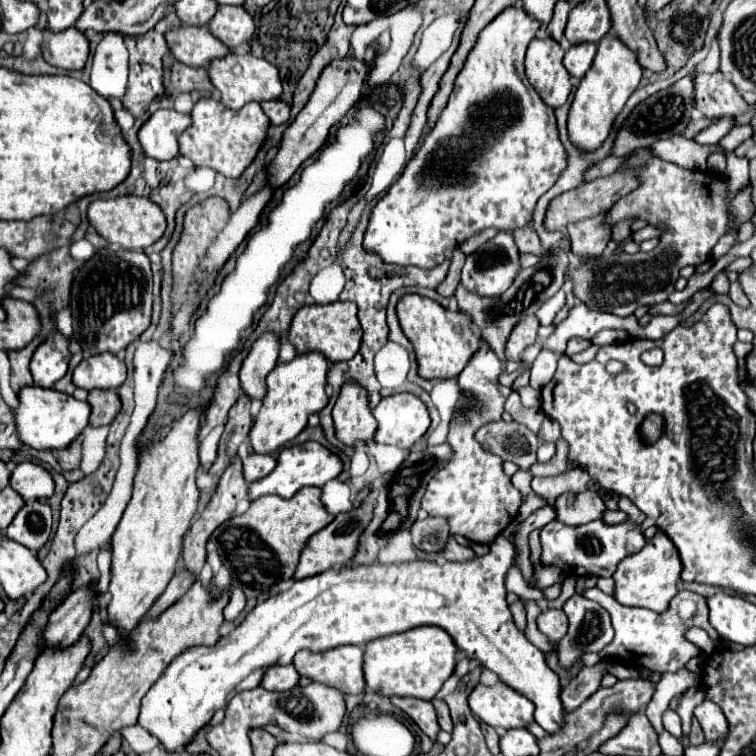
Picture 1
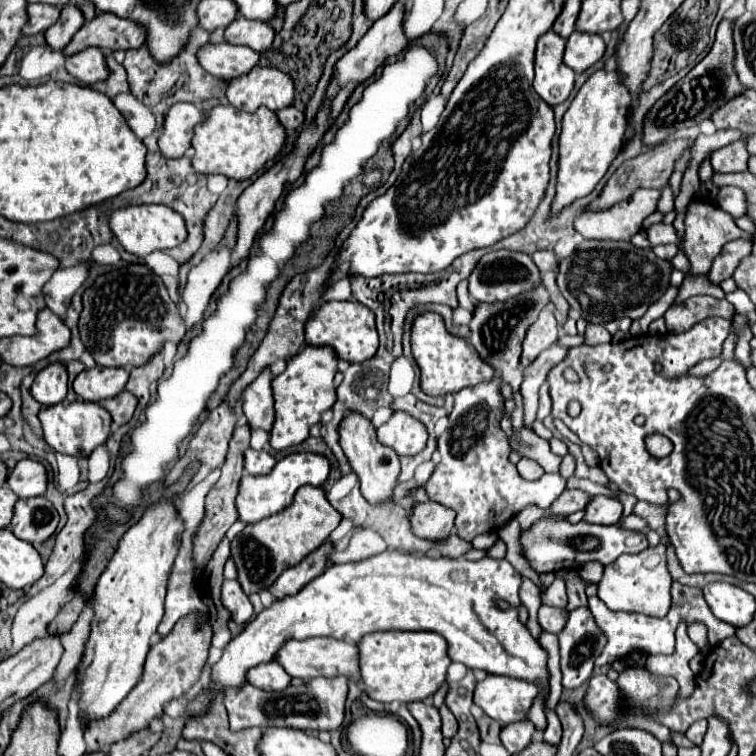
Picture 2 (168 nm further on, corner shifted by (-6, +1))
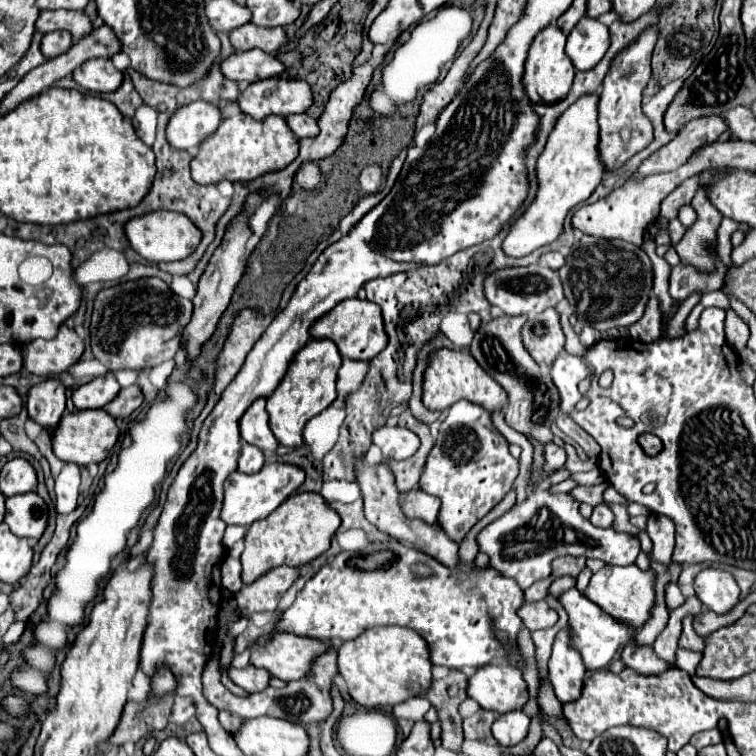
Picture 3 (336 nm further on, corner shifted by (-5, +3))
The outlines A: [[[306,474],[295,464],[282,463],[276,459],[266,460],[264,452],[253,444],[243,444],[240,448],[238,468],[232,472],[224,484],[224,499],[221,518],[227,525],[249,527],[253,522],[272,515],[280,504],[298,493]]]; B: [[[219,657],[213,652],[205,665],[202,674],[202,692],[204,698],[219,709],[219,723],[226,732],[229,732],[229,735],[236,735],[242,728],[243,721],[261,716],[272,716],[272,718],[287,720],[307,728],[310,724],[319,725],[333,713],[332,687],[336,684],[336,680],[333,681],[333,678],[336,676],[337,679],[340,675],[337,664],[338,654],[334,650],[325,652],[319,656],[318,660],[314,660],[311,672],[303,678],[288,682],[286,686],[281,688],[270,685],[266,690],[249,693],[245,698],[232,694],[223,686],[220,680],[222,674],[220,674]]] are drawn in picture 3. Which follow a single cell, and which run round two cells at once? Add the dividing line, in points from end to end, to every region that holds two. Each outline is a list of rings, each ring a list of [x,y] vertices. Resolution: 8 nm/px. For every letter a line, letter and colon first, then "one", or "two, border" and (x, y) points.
A: two, border (267, 460), (253, 473), (236, 470)
B: two, border (219, 711), (224, 709), (238, 715), (243, 720)

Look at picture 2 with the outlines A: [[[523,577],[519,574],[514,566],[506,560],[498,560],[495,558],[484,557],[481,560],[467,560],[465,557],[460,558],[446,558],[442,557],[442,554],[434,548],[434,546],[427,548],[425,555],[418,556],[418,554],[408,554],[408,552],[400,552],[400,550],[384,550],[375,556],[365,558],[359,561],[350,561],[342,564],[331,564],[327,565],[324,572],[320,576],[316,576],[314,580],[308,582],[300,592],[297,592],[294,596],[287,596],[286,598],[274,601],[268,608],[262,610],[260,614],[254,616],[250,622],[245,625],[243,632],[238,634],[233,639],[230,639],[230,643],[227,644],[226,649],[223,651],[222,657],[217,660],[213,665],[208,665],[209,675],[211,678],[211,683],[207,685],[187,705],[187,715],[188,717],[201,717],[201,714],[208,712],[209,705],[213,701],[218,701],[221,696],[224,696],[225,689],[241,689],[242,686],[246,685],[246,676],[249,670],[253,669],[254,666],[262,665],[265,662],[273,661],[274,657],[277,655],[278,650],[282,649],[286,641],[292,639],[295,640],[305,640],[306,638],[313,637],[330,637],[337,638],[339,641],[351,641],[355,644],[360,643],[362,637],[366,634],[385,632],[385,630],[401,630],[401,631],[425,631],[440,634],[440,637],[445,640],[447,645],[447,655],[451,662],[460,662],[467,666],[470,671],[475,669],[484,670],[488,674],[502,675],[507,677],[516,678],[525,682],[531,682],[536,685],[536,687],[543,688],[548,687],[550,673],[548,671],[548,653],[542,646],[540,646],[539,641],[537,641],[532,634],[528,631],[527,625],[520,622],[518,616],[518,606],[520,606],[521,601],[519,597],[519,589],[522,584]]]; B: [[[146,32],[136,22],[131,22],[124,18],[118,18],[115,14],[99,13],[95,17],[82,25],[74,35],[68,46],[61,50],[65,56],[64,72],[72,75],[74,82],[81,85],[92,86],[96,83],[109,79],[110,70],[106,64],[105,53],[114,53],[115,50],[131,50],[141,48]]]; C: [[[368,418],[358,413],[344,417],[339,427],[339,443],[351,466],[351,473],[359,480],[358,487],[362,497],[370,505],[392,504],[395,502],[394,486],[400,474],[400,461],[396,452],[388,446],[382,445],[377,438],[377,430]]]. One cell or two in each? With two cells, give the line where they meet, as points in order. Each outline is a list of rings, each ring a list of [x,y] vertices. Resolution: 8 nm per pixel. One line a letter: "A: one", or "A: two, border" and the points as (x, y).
A: one
B: two, border (105, 52), (100, 47), (91, 46), (65, 57)
C: one

